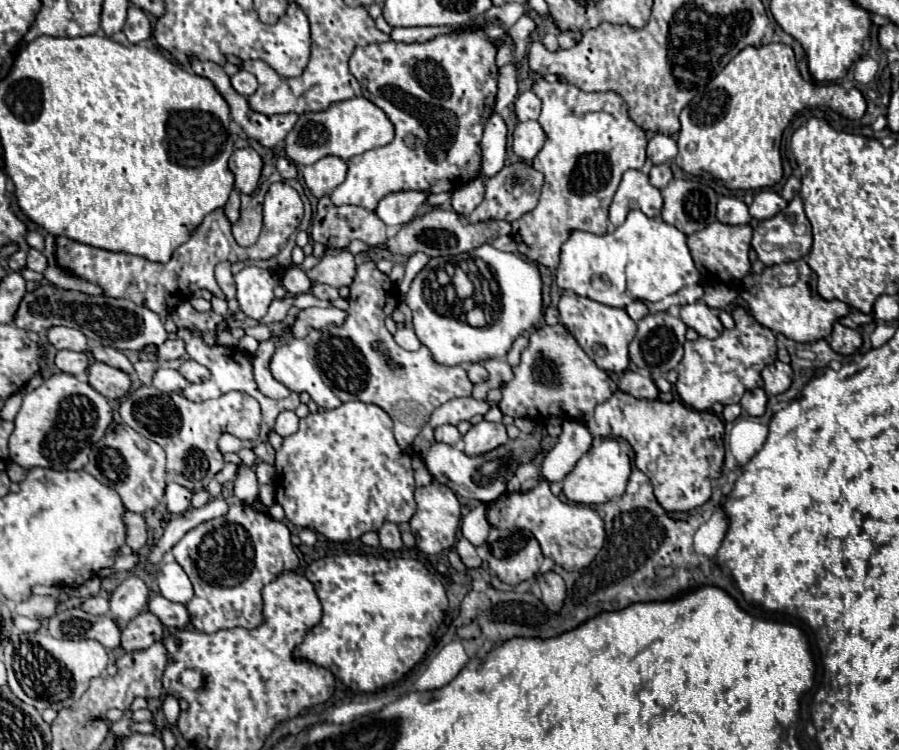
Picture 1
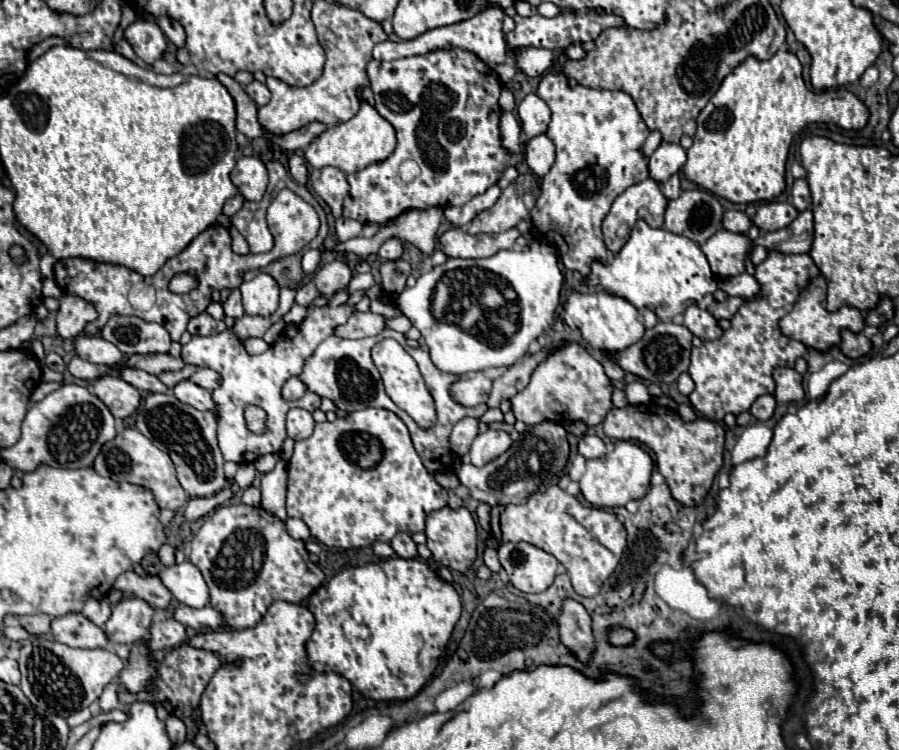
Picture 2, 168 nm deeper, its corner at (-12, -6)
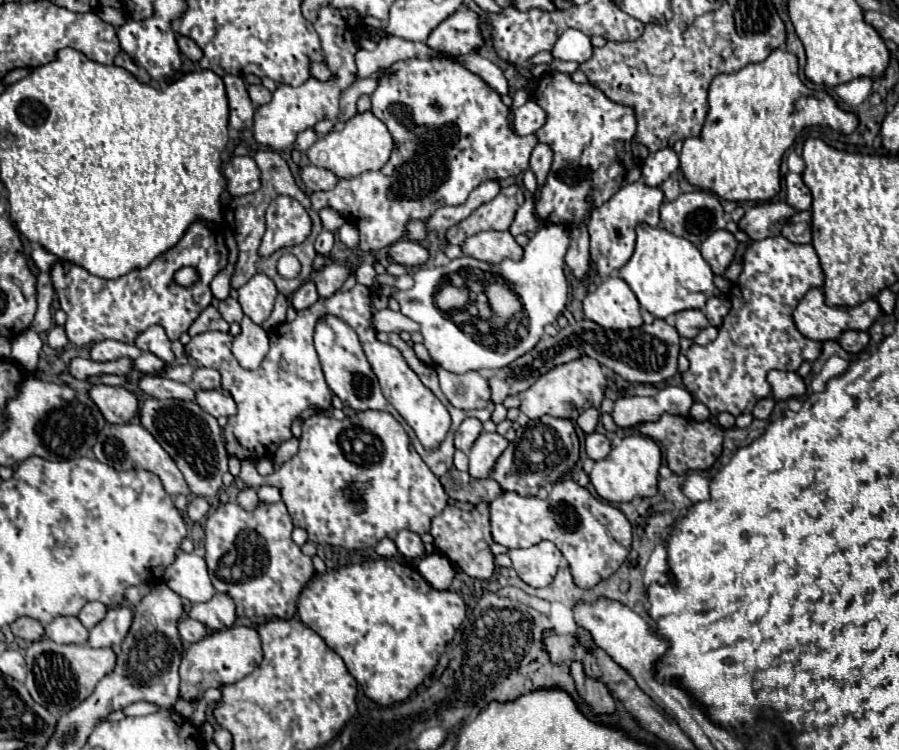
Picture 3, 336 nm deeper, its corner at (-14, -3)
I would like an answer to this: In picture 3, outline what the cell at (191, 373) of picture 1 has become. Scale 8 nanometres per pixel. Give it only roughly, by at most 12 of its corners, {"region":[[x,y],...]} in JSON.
{"region":[[197,368],[189,386],[195,392],[219,390],[213,368]]}

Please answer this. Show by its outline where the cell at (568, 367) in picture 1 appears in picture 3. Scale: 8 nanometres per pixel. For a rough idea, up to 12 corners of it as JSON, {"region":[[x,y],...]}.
{"region":[[597,360],[555,366],[519,394],[521,412],[575,418],[599,408]]}

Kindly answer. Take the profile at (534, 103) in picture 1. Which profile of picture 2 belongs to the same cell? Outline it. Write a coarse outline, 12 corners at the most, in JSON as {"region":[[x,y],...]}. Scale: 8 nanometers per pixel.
{"region":[[535,93],[527,95],[519,119],[527,137],[547,131],[551,111]]}

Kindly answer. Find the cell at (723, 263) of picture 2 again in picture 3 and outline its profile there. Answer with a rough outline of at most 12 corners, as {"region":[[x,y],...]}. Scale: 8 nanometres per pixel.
{"region":[[727,230],[713,232],[699,246],[715,274],[731,264],[737,240]]}

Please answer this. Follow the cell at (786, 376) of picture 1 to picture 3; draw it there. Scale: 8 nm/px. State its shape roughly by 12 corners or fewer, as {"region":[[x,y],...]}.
{"region":[[771,370],[767,382],[775,400],[799,398],[805,382],[797,372]]}

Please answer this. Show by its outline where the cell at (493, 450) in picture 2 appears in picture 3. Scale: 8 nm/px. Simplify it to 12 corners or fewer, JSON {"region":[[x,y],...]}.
{"region":[[483,432],[469,452],[469,474],[491,476],[509,442]]}

